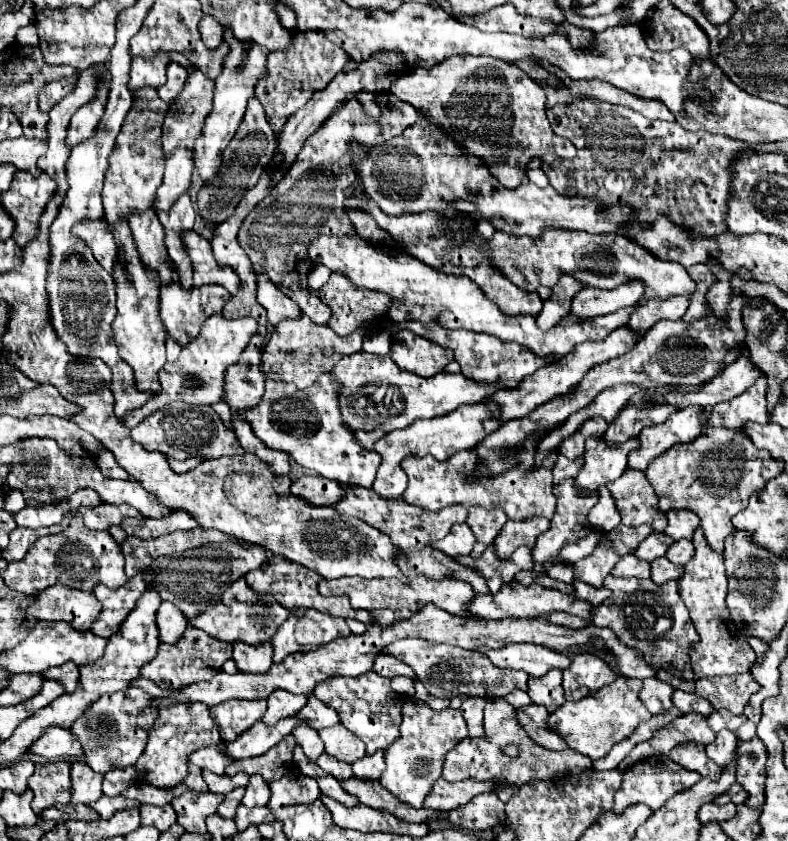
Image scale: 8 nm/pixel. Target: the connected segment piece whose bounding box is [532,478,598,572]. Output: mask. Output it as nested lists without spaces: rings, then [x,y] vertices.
[[[566,478],[562,480],[560,484],[554,486],[554,496],[556,496],[556,512],[554,512],[554,518],[552,518],[552,526],[548,532],[540,534],[538,540],[536,540],[536,546],[532,550],[534,554],[534,560],[536,560],[536,566],[534,570],[538,572],[546,572],[546,568],[550,566],[550,558],[554,554],[558,554],[558,550],[562,550],[564,544],[570,544],[570,542],[578,542],[580,538],[584,538],[586,534],[590,534],[592,526],[586,518],[586,512],[598,502],[598,494],[596,492],[586,492],[586,490],[580,490],[574,482],[574,478]]]

